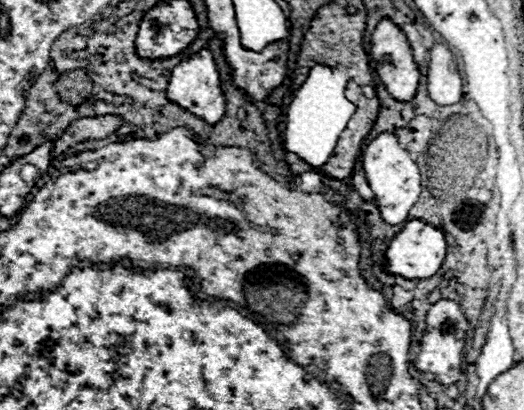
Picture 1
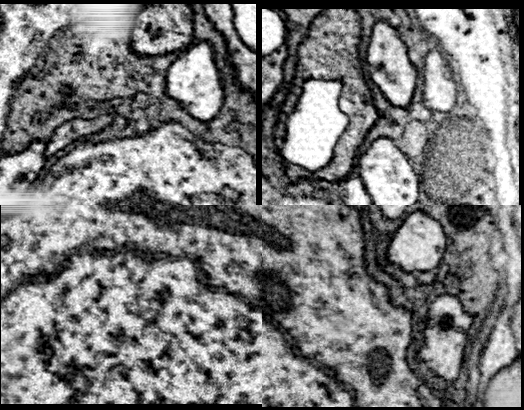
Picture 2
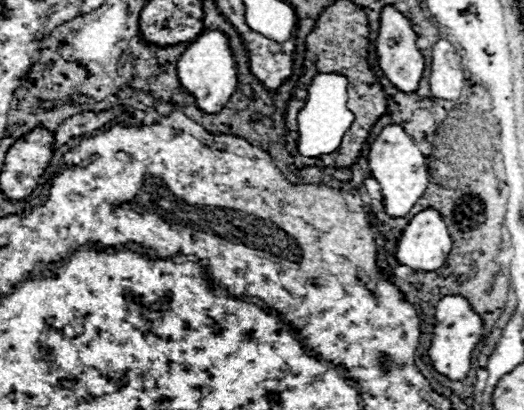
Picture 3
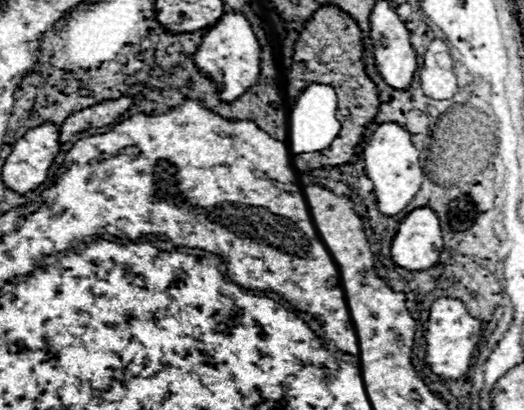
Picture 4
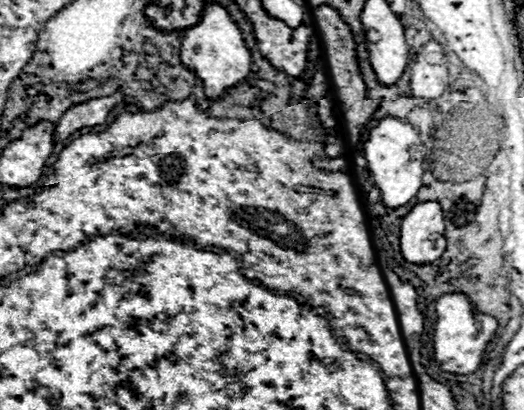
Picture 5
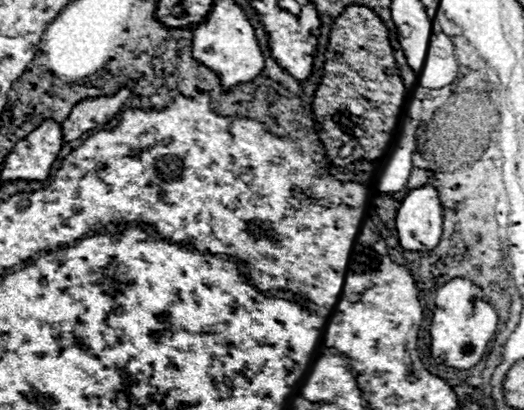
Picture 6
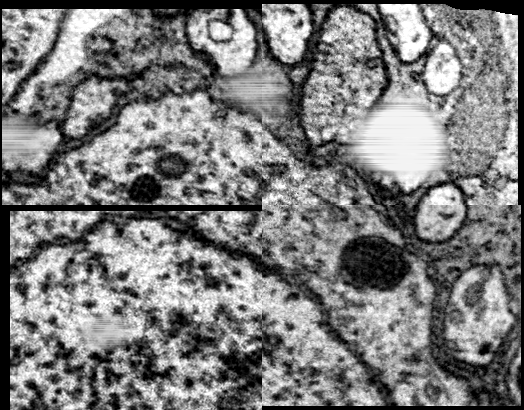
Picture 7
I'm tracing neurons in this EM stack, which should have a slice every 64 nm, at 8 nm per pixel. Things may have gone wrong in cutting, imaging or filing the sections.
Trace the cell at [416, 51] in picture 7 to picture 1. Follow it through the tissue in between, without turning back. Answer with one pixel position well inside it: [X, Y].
[393, 53]

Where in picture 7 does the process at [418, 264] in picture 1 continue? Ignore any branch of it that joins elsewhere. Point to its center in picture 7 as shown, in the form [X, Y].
[442, 210]

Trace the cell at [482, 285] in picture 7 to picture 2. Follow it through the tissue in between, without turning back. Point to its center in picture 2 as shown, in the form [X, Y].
[446, 338]

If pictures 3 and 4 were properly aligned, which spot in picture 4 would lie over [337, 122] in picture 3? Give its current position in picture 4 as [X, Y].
[325, 126]

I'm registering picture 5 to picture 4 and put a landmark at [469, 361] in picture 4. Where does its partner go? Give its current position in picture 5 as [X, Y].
[474, 359]

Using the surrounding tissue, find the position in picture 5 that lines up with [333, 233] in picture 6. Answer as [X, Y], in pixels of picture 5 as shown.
[342, 225]

